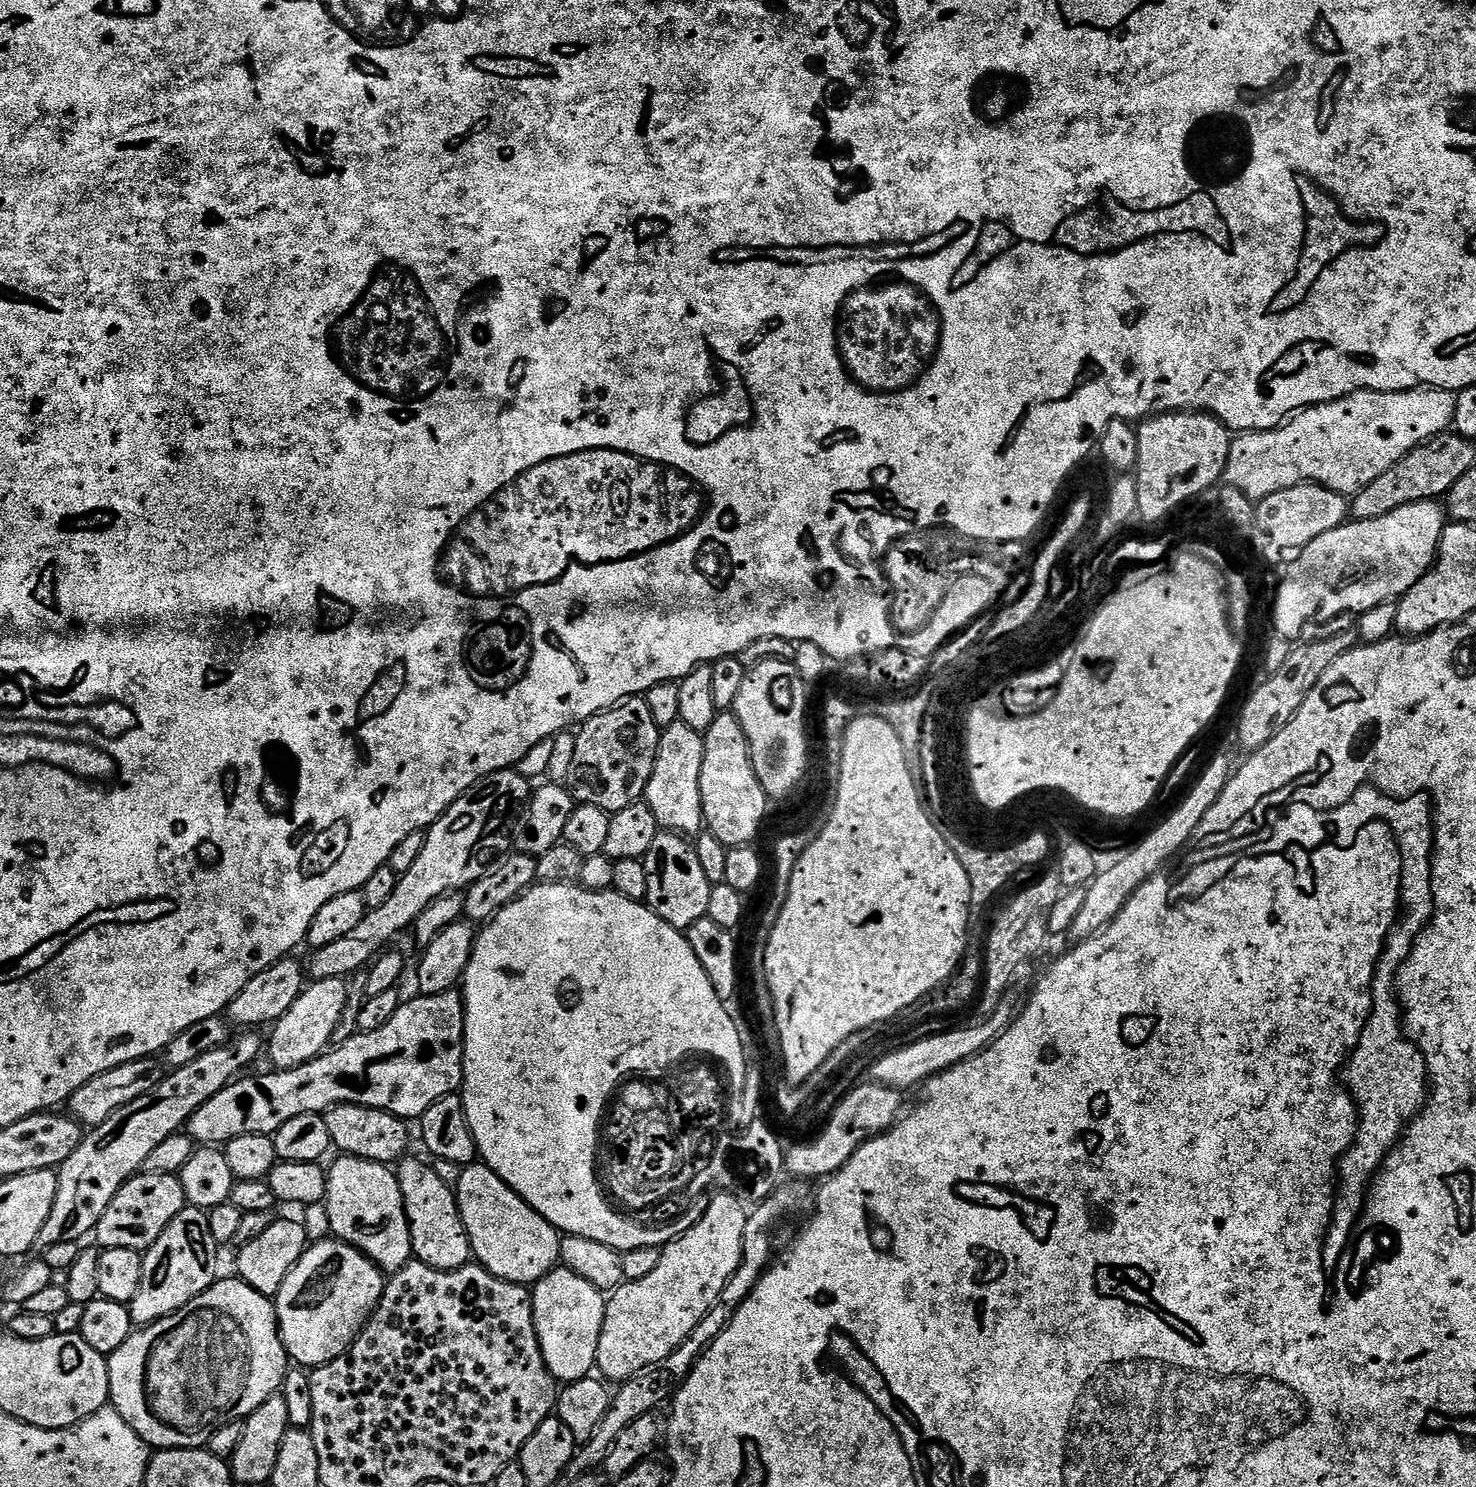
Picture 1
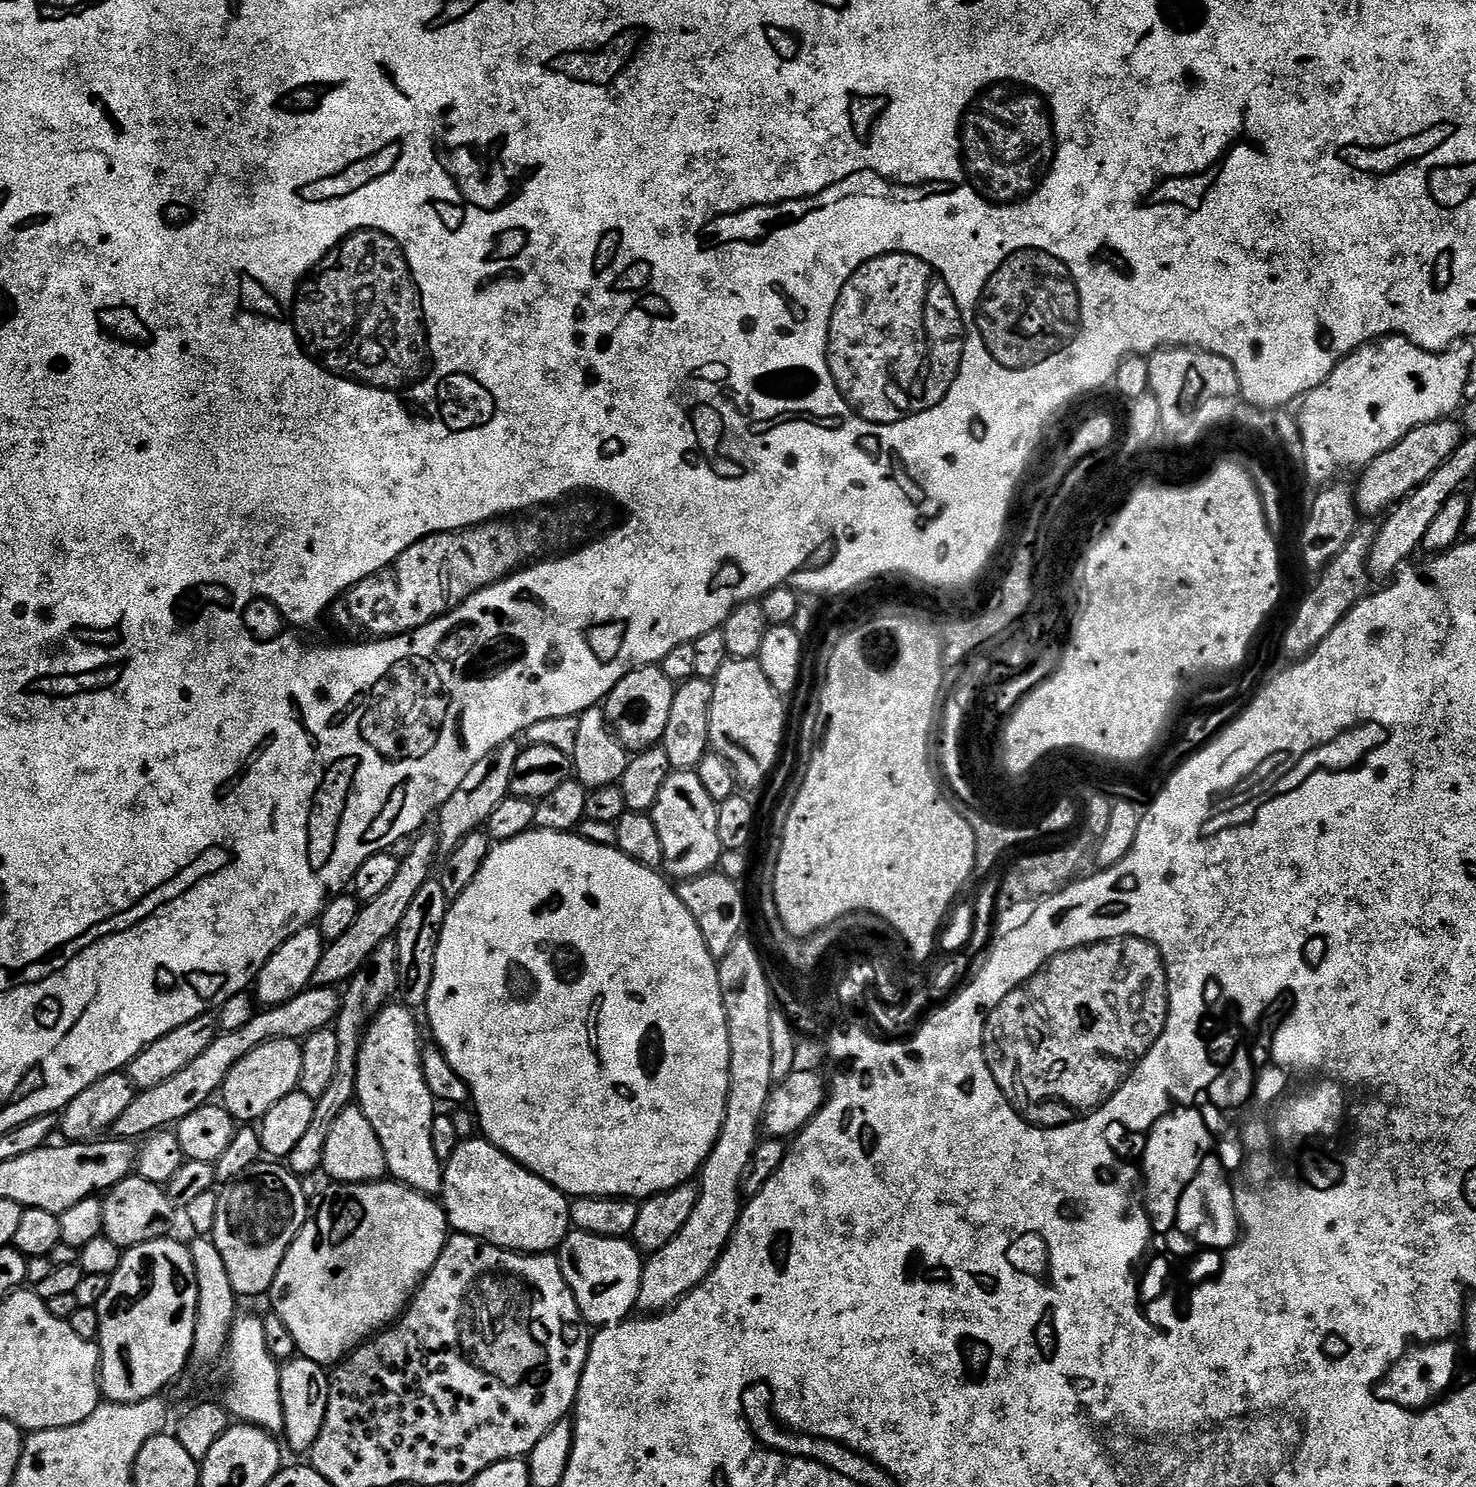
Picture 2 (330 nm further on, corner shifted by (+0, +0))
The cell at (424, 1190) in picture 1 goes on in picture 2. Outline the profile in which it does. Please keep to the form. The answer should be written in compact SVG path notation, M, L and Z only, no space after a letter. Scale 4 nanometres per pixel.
M393 1002L378 1013L372 1025L366 1030L364 1041L358 1054L358 1078L356 1079L355 1103L366 1114L382 1150L386 1154L387 1175L398 1184L412 1188L422 1196L439 1197L444 1187L444 1169L438 1154L434 1154L432 1141L432 1123L438 1115L438 1101L430 1086L426 1086L422 1063L422 1043L420 1028L416 1025L413 1009L400 1002Z

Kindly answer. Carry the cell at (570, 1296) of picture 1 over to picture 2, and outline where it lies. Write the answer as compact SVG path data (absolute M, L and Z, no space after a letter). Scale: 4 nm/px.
M572 1230L559 1246L558 1259L564 1281L570 1286L580 1313L589 1325L615 1326L633 1315L645 1261L631 1239L598 1238Z

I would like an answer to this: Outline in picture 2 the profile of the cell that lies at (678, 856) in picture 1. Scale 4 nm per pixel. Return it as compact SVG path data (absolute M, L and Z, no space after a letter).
M696 771L671 772L650 815L664 847L663 871L673 881L693 880L719 865L722 849L718 842L718 801L706 794L706 786L702 786L702 778L698 778Z

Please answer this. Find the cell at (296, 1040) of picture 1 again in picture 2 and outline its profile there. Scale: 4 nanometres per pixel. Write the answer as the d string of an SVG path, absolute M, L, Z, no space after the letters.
M271 1040L258 1046L228 1071L222 1089L222 1107L237 1122L259 1122L286 1094L297 1091L302 1074L302 1047L295 1040Z

